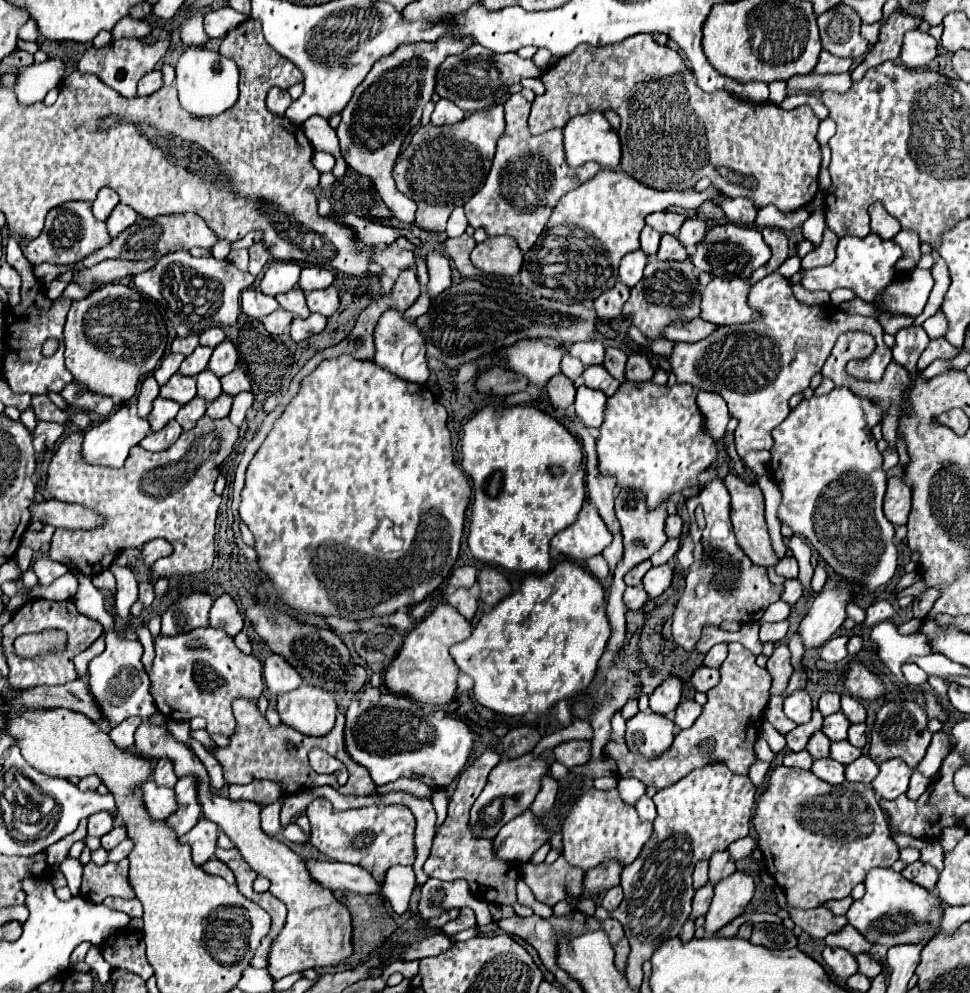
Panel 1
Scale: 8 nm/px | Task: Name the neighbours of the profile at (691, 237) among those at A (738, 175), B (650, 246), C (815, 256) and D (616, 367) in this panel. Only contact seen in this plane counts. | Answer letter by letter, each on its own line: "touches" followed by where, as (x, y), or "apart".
A: apart
B: apart
C: apart
D: apart

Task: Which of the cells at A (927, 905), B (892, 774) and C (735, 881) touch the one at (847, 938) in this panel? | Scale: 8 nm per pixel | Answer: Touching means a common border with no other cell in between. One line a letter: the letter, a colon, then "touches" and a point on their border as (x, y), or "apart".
A: touches (861, 933)
B: apart
C: apart

